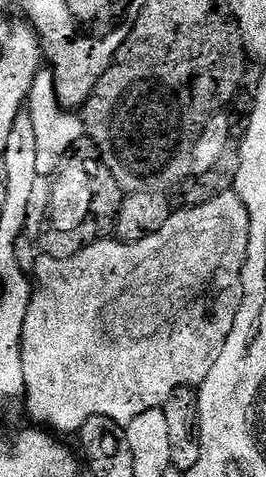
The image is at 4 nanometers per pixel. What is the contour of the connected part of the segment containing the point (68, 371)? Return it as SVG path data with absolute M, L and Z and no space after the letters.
M226 189L219 195L212 196L207 203L198 203L195 207L184 208L183 211L175 210L170 219L164 221L160 230L135 243L124 243L117 237L103 237L97 243L88 245L83 251L67 259L39 258L32 272L32 294L27 316L24 317L24 333L22 334L24 400L26 399L27 413L38 422L35 424L54 433L59 433L58 431L81 432L84 421L88 421L88 417L108 417L113 423L125 425L131 423L136 417L140 417L140 413L148 413L148 409L165 407L167 401L181 387L194 389L201 385L208 377L208 373L212 373L212 365L216 365L220 353L224 353L228 333L232 333L232 325L236 321L242 286L242 270L246 264L249 240L248 209L233 190Z

